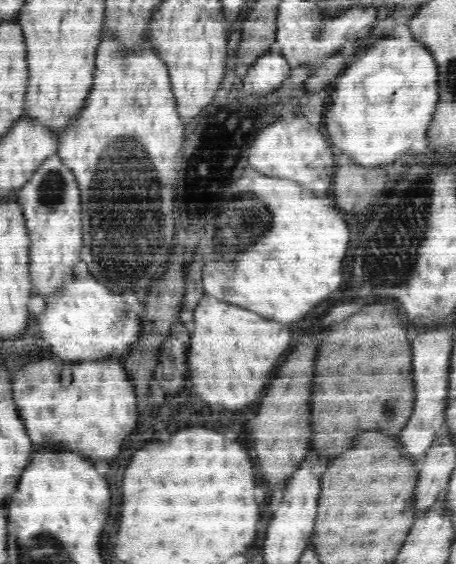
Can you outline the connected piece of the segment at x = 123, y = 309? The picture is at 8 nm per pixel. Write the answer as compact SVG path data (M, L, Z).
M86 275L86 277L77 277L74 281L64 285L64 291L58 299L52 299L48 309L36 315L36 323L40 329L42 339L52 347L54 357L62 359L62 361L80 361L80 363L108 361L108 359L118 360L125 359L128 353L136 347L136 343L140 341L141 318L126 304L123 294L112 293L105 285L94 279L94 276Z

